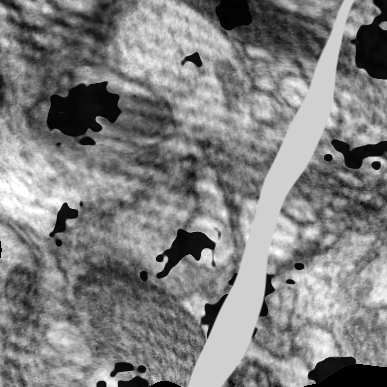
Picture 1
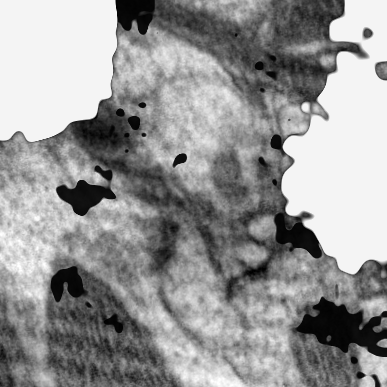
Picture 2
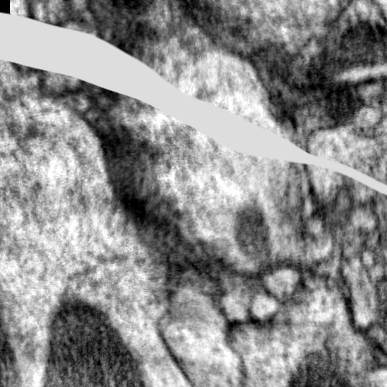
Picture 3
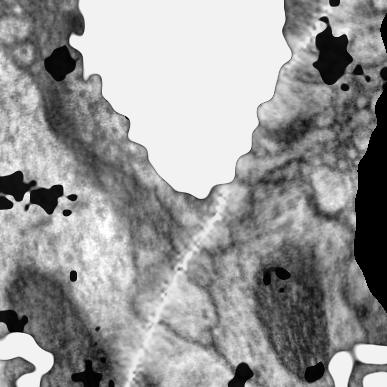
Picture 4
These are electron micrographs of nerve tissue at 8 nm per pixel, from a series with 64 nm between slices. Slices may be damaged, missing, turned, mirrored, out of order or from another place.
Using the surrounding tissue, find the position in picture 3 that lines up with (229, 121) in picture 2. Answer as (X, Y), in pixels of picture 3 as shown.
(254, 168)

